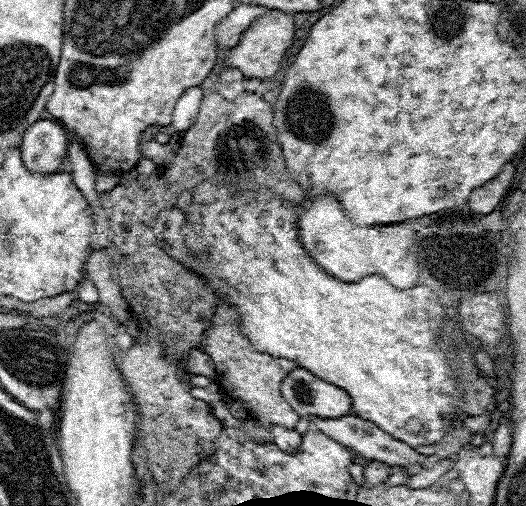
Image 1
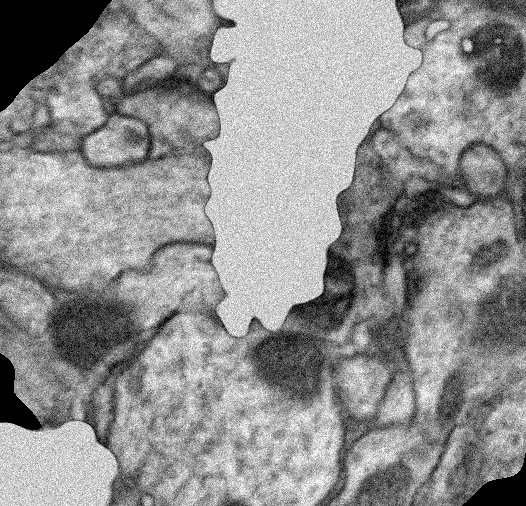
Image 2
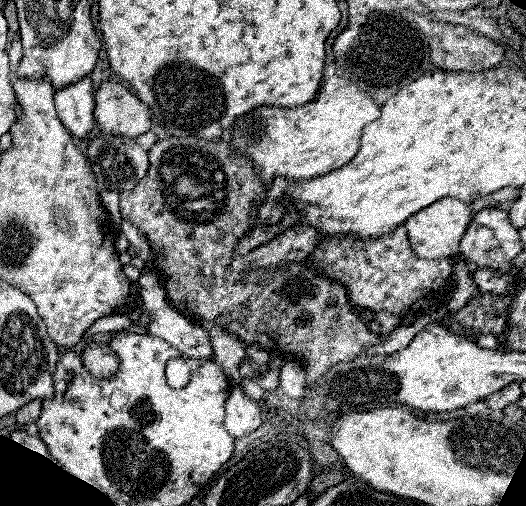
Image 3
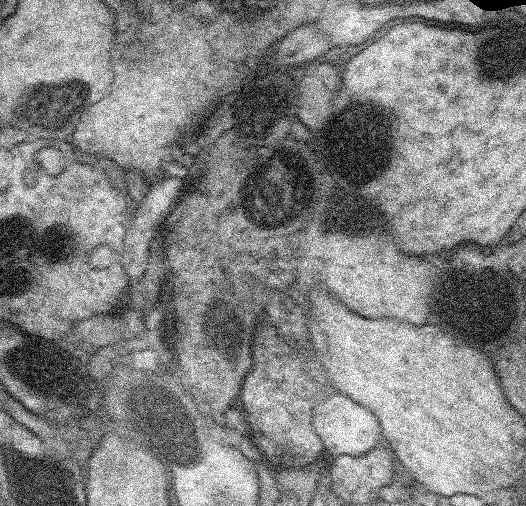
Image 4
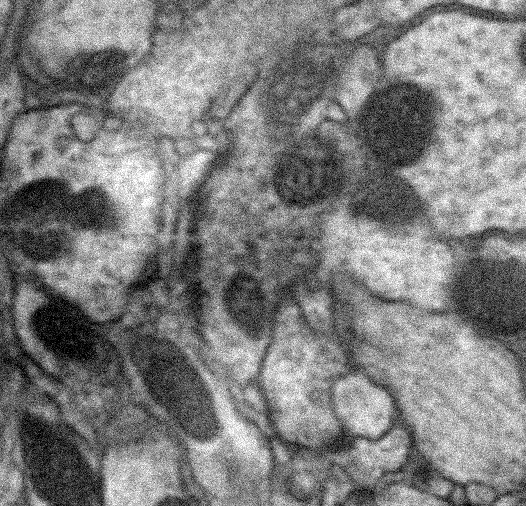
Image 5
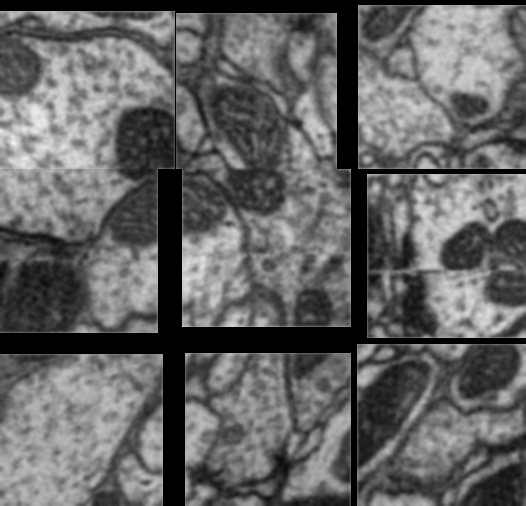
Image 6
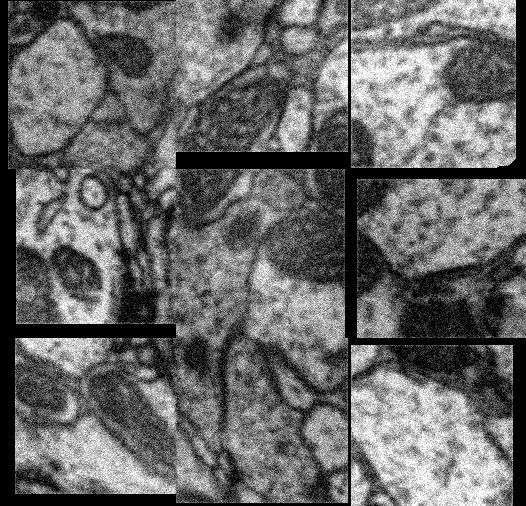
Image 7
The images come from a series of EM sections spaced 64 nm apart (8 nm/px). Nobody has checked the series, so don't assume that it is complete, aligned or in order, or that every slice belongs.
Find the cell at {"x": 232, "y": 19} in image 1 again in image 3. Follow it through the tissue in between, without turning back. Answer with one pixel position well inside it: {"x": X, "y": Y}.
{"x": 75, "y": 104}

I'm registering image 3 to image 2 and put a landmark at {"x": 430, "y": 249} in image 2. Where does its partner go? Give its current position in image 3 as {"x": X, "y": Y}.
{"x": 110, "y": 266}

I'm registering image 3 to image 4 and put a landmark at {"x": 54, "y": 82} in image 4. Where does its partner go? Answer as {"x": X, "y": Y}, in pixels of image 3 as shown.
{"x": 0, "y": 338}

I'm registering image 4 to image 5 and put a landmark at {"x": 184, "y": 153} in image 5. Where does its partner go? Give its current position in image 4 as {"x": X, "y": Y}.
{"x": 152, "y": 182}

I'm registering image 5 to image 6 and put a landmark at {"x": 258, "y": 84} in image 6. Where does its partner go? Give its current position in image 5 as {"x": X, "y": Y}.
{"x": 290, "y": 48}

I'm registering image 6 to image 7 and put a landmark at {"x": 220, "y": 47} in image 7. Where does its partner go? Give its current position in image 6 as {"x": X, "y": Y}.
{"x": 252, "y": 45}

